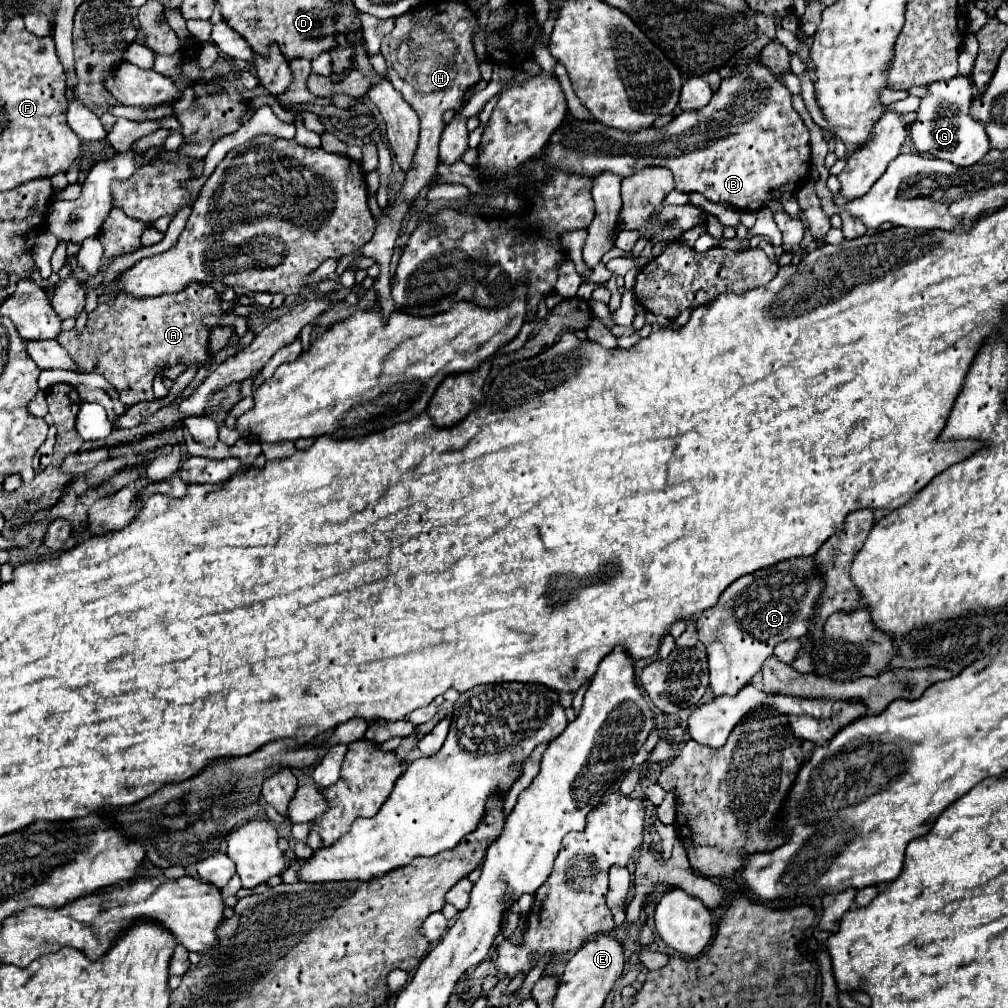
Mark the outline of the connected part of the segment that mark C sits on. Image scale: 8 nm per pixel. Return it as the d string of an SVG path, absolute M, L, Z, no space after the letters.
M794 557L772 567L758 569L750 575L736 579L720 597L718 605L706 609L698 621L698 639L706 645L708 665L710 665L710 687L714 697L734 695L738 693L754 673L762 667L762 663L774 653L774 647L788 639L800 639L808 635L810 617L814 617L814 605L818 605L818 597L822 595L822 575L814 565L814 557Z

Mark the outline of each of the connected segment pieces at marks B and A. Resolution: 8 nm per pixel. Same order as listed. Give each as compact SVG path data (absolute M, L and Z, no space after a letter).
M754 59L736 67L736 75L722 81L720 91L704 109L678 113L660 129L648 127L634 133L612 129L602 123L568 119L564 127L554 131L540 157L544 157L544 163L550 165L550 171L562 169L566 173L582 173L588 177L596 177L596 173L600 175L604 171L630 177L630 173L638 173L638 169L666 167L672 171L678 191L698 191L712 203L732 205L742 211L762 209L768 199L780 199L782 193L804 183L810 169L810 133L800 115L794 111L792 93L782 85L782 81L778 81Z
M192 281L190 285L186 285L186 289L182 289L182 291L178 291L178 293L172 293L172 295L158 295L158 297L146 297L146 299L144 299L144 297L112 297L112 299L106 299L106 301L102 301L102 303L98 305L96 317L94 317L94 311L88 315L88 323L86 323L86 327L84 327L82 331L74 331L74 329L72 329L72 331L64 331L64 333L60 333L58 343L76 359L76 363L80 365L80 369L82 369L84 373L88 371L88 373L100 373L100 375L104 375L104 377L118 389L120 401L124 401L124 403L154 401L152 383L154 383L154 379L156 379L156 375L158 375L160 369L164 369L164 367L174 367L174 365L180 363L180 361L184 361L186 365L192 365L192 363L202 365L202 363L206 363L206 361L212 361L212 355L210 355L210 351L208 351L208 335L210 335L210 329L202 325L202 317L204 317L204 315L212 315L212 313L222 313L218 299L220 299L220 295L218 295L210 285L202 285L202 283L196 283L196 281Z

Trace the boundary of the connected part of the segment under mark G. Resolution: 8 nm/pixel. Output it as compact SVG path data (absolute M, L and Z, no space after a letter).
M970 73L928 85L928 93L920 99L916 119L910 125L910 137L918 153L930 153L932 157L946 159L958 167L970 167L990 151L990 141L984 125L970 117L970 101L974 101L972 85L974 83Z

